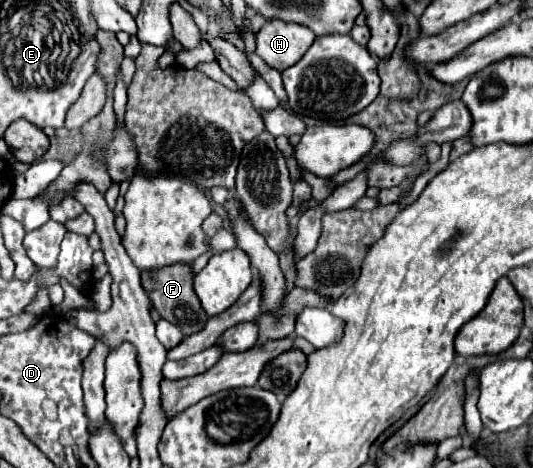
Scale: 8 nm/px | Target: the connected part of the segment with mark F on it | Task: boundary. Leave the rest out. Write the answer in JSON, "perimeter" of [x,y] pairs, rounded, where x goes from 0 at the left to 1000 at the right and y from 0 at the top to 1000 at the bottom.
{"perimeter":[[[332,562],[332,566],[310,571],[310,575],[287,575],[280,583],[265,583],[265,609],[276,622],[291,665],[298,669],[298,677],[306,677],[306,682],[321,686],[325,694],[332,694],[343,707],[343,716],[370,712],[385,699],[392,677],[381,665],[377,647],[373,647],[373,639],[362,622],[362,588],[358,588],[355,566]]]}

